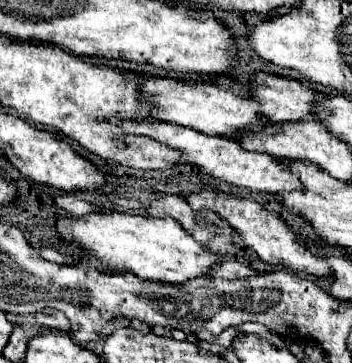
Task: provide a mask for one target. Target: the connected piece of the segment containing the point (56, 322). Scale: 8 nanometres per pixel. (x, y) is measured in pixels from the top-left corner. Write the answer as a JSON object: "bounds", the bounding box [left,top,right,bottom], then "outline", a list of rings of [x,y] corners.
{"bounds":[34,311,71,333],"outline":[[[59,311],[53,313],[53,315],[45,315],[45,313],[35,313],[34,314],[36,322],[39,325],[45,325],[49,329],[57,329],[61,333],[69,333],[71,327],[69,327],[69,319],[65,315],[61,315]]]}

